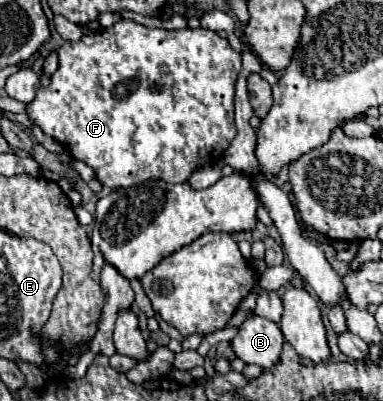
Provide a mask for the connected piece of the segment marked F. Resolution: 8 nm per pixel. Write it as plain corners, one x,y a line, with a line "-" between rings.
123,19
115,23
109,29
103,29
97,35
83,35
79,41
65,41
61,49
57,51
59,55
59,67
51,75
51,83
47,87
39,87
39,93
35,95
35,101
27,103
27,117
31,123
41,127
41,131
53,139
57,139
75,159
91,165
97,173
97,179
111,187
131,187
149,179
163,179
171,183
185,183
189,175
201,167
201,165
213,165
217,163
231,141
235,139
235,119
233,119
233,99
235,99
235,83
241,71
241,55
231,49
227,39
219,37
215,31
209,29
183,29
183,31
167,31
167,29
149,29
143,27
135,21

